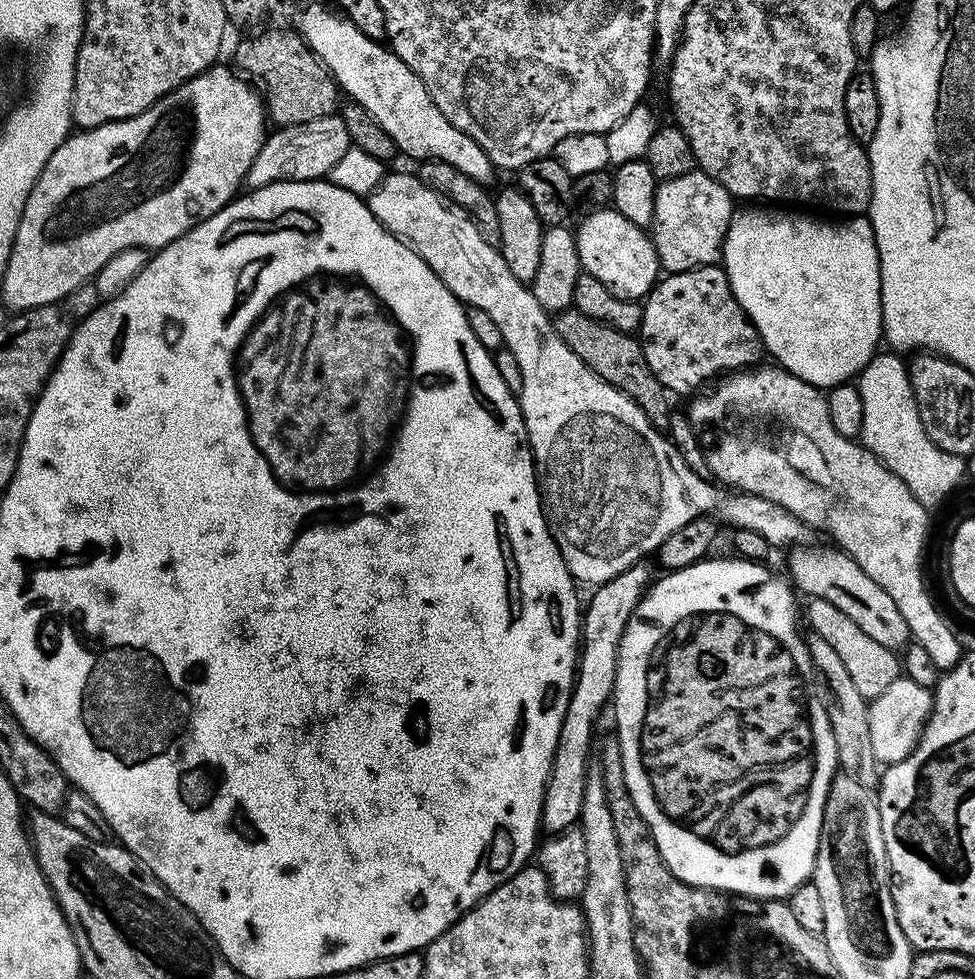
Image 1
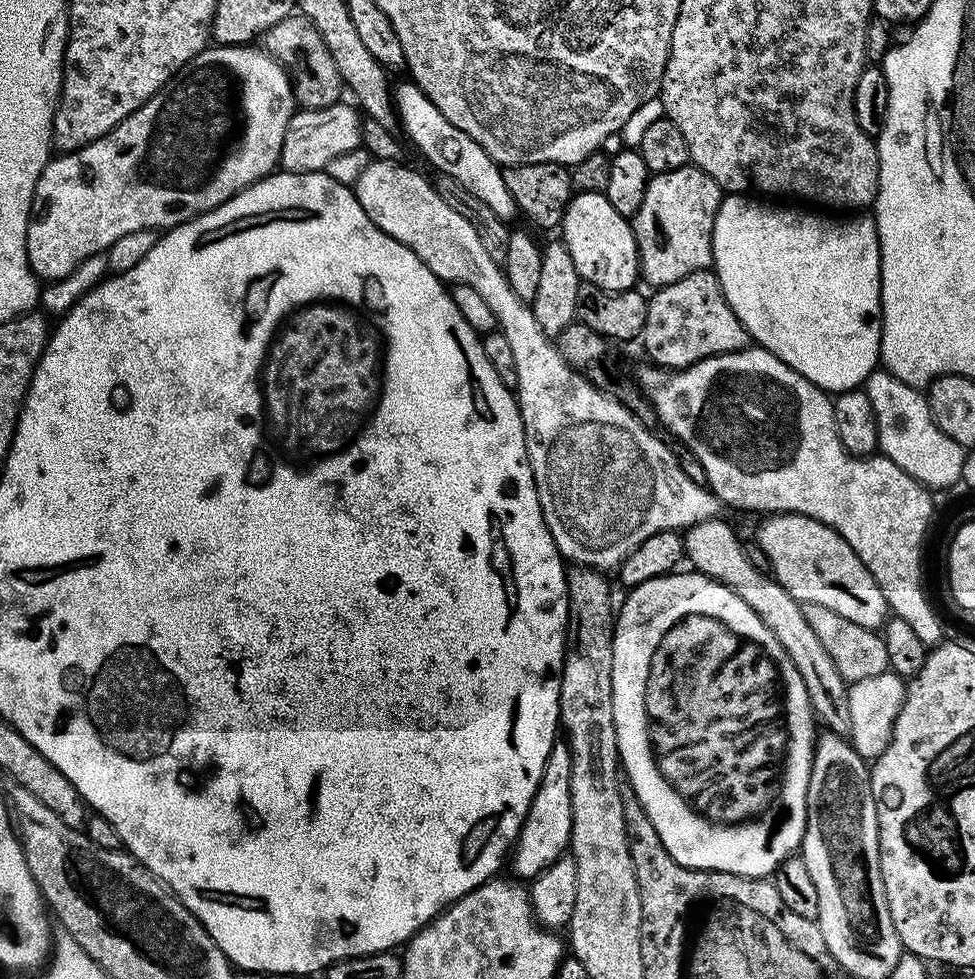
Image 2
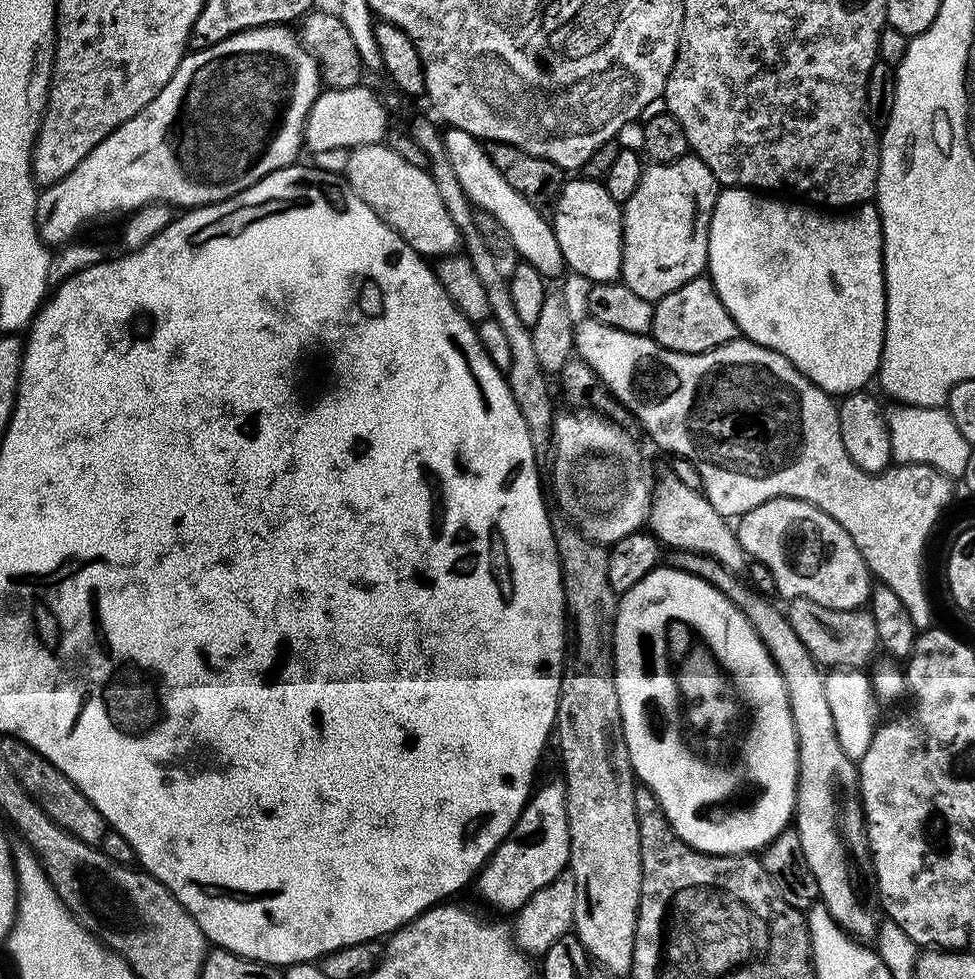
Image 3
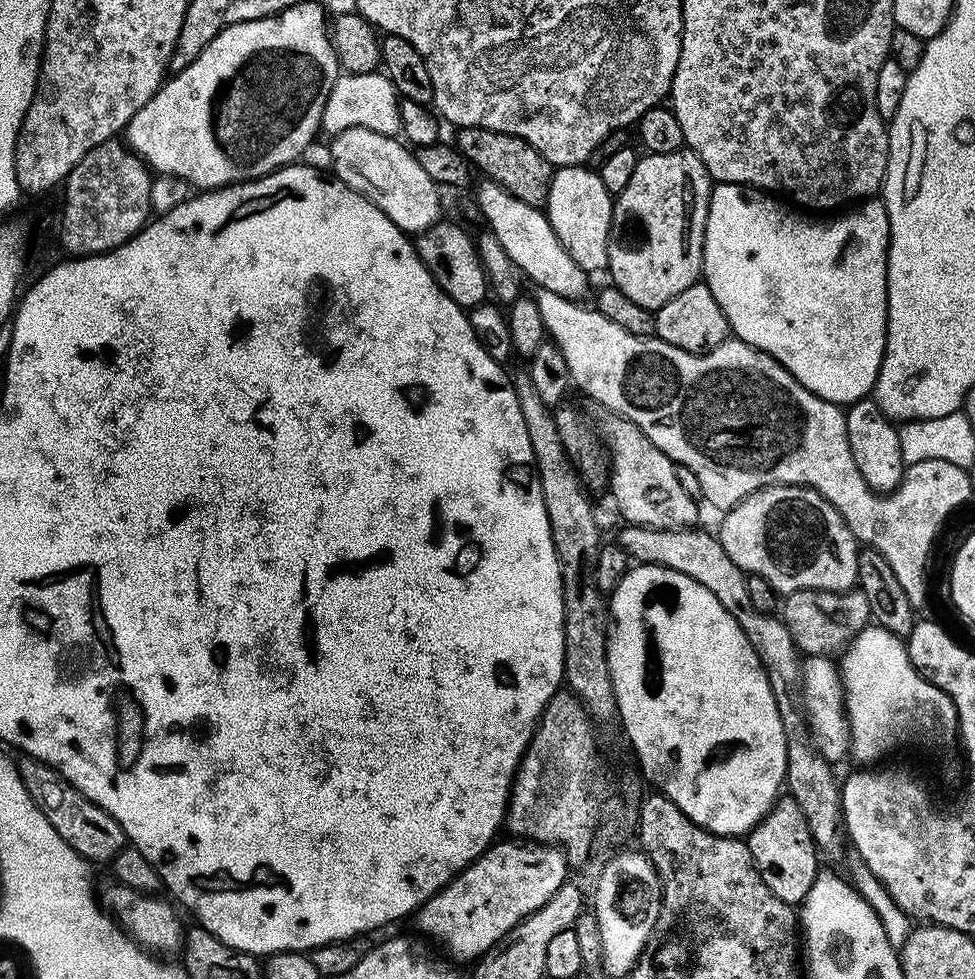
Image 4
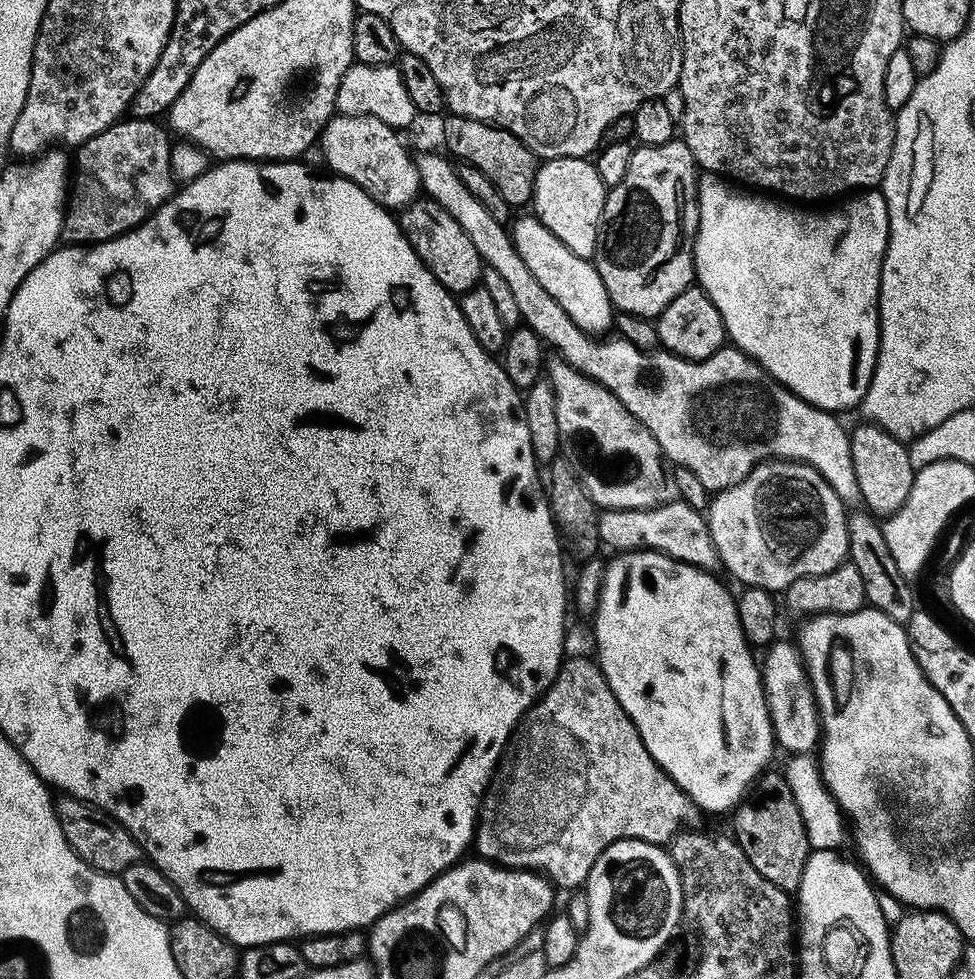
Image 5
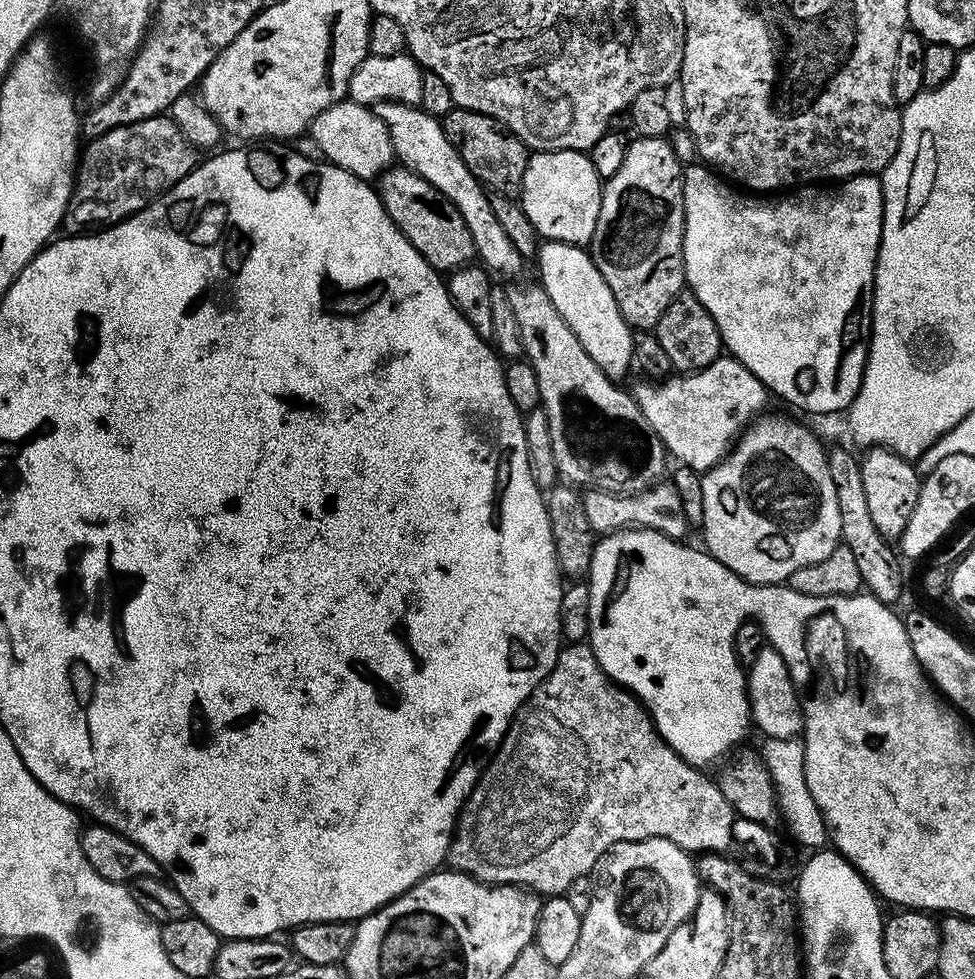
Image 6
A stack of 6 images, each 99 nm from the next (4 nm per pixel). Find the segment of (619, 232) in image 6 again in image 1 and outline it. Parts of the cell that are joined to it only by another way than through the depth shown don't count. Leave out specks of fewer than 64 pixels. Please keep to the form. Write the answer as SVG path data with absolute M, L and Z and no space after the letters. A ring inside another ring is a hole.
M693 170L656 185L652 245L665 273L685 272L717 263L724 250L724 239L734 215L734 198L714 178Z

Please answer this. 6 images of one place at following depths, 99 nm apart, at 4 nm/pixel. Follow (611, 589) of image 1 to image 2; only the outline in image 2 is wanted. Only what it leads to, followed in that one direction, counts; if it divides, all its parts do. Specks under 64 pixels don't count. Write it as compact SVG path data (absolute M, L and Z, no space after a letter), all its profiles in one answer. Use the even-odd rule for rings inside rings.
M557 739L550 754L546 754L546 766L538 782L528 817L520 828L519 837L510 856L510 864L520 876L535 877L536 873L548 868L558 857L565 855L572 839L572 807L570 806L570 766L572 755L567 739Z

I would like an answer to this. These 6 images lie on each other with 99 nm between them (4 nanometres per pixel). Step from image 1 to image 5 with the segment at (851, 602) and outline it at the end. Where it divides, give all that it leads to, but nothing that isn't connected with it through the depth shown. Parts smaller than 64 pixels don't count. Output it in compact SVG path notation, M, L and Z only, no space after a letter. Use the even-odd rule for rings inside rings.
M771 459L763 460L758 466L754 466L754 470L750 470L750 474L746 474L746 478L742 478L734 486L723 488L721 492L715 493L706 509L706 519L710 534L714 538L714 546L720 555L721 565L725 569L728 567L729 574L734 579L741 580L741 585L749 588L764 588L770 593L780 594L790 586L790 582L798 582L798 578L810 578L814 574L830 574L830 570L834 570L848 560L848 516L844 508L846 508L845 501L840 500L838 494L834 494L834 490L828 485L826 478L818 474L818 470L799 460Z

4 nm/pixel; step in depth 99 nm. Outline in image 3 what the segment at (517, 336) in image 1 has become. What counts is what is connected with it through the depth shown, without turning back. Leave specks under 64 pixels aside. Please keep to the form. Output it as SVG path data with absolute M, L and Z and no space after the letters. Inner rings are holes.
M387 143L351 149L343 175L354 194L358 194L378 218L382 218L421 256L439 258L455 253L461 247L458 230L454 222L450 222L450 214L446 214L446 206L438 194L438 186L434 186L432 175L418 166L410 166L410 162L389 148ZM568 410L572 412L564 412L555 417L552 421L552 447L550 449L550 457L552 456L552 492L550 488L550 496L556 499L556 504L560 507L560 512L565 516L567 523L575 528L577 532L583 534L588 540L593 540L595 544L601 546L610 546L614 542L618 542L618 538L626 538L626 534L634 534L641 531L648 523L648 515L652 509L652 490L654 487L654 475L652 476L652 468L648 465L648 460L644 457L642 449L636 445L636 440L620 425L615 419L602 416L598 412L591 410Z

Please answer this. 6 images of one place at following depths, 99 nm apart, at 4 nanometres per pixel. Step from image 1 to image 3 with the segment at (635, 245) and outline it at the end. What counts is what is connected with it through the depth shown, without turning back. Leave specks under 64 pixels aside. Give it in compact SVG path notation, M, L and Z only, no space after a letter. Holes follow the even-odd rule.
M569 179L560 189L560 196L555 202L554 213L550 223L556 237L558 246L562 250L562 258L569 269L573 268L580 276L585 276L592 284L601 284L607 280L617 279L622 266L622 246L624 245L624 218L621 205L604 188L599 180Z

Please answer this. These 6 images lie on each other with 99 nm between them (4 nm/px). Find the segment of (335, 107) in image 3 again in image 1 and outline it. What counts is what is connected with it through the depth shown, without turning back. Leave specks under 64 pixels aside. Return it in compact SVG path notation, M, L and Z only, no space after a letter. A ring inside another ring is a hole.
M340 114L314 118L314 122L280 126L275 131L273 136L271 133L265 139L262 150L258 150L258 158L254 158L250 166L246 181L249 189L270 186L283 180L319 180L327 177L338 158L342 158L350 147L346 122Z

